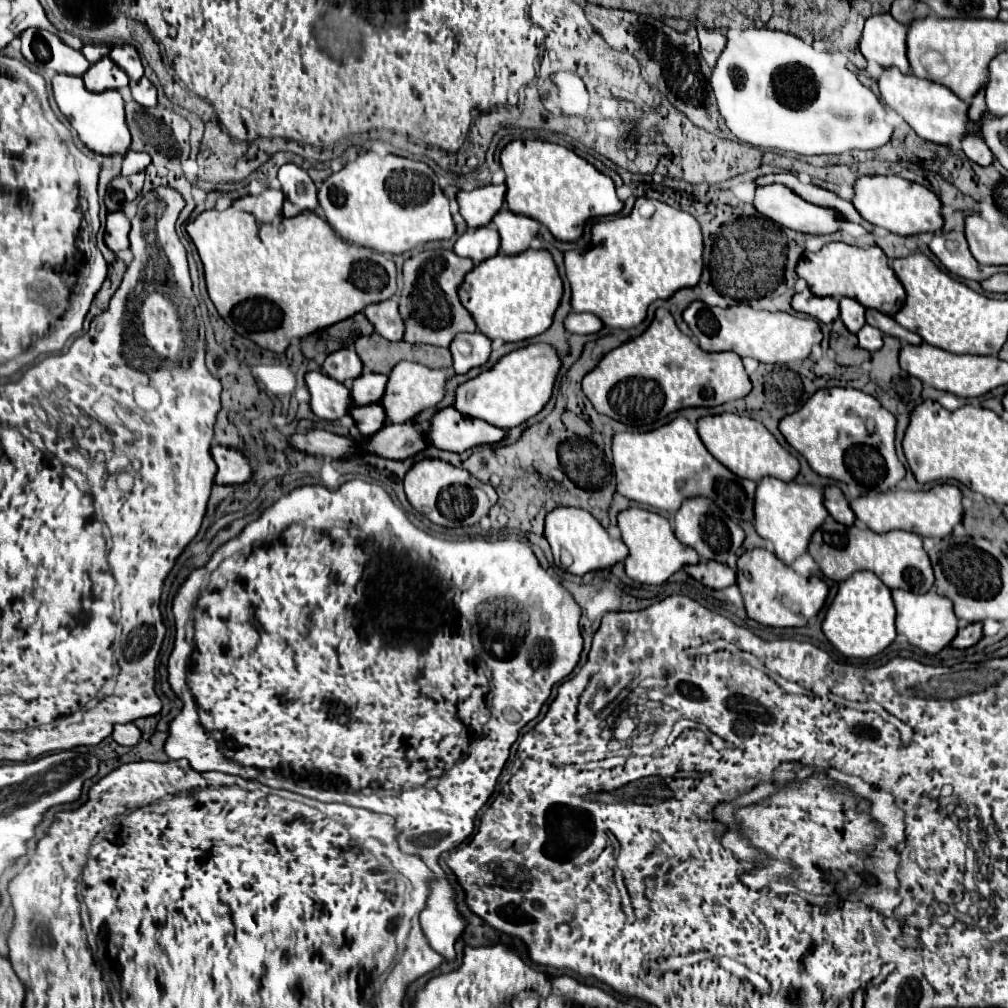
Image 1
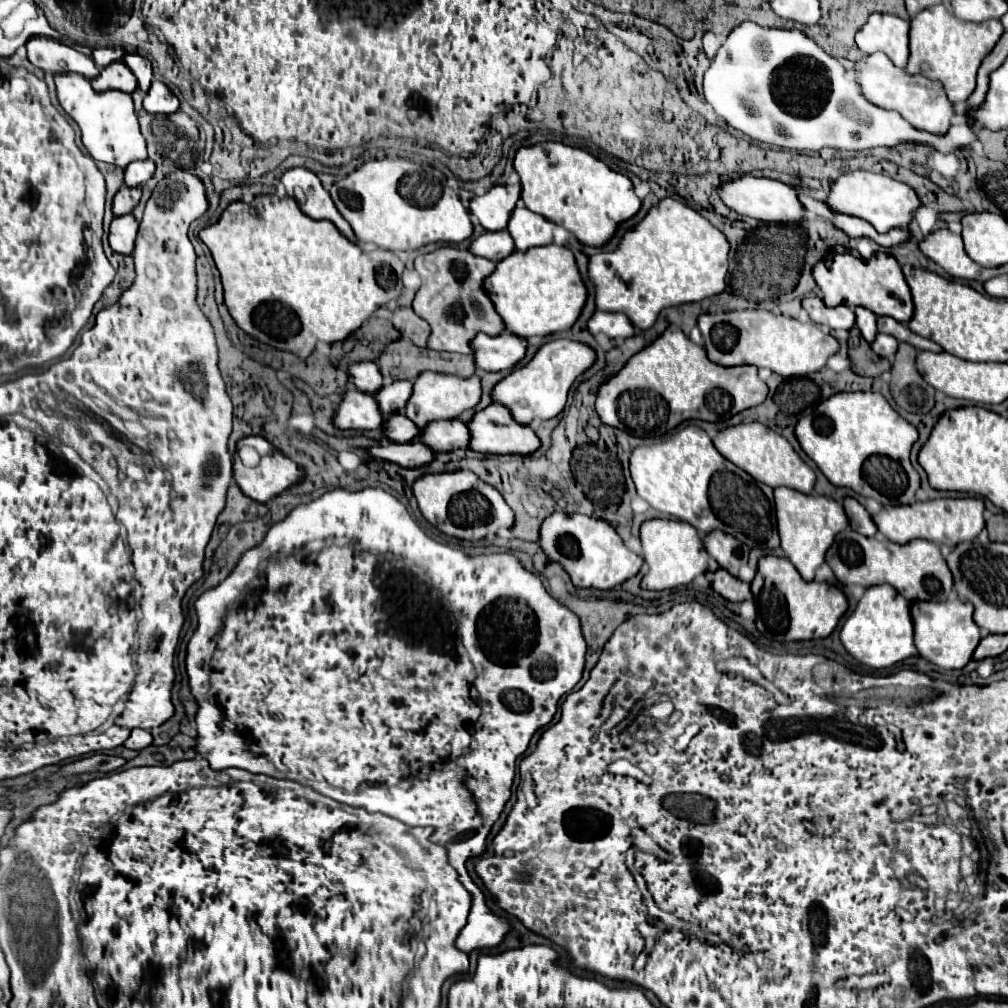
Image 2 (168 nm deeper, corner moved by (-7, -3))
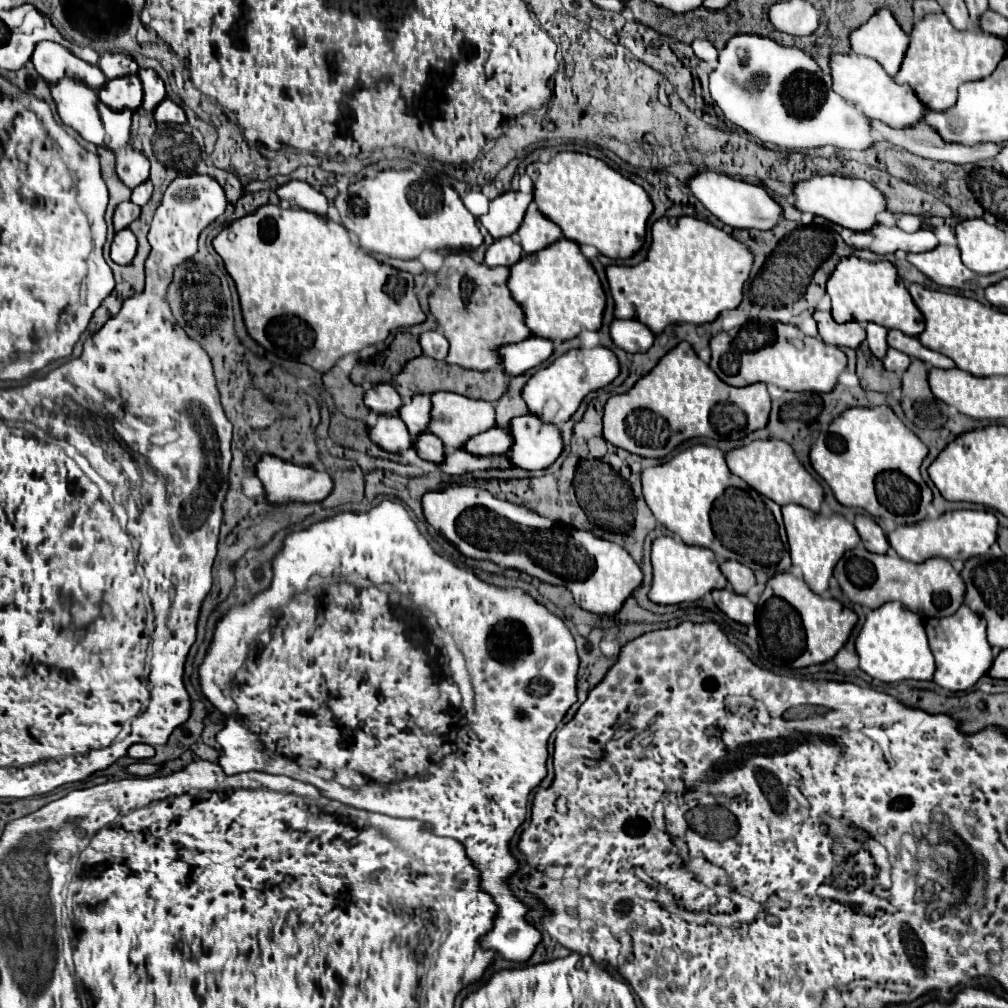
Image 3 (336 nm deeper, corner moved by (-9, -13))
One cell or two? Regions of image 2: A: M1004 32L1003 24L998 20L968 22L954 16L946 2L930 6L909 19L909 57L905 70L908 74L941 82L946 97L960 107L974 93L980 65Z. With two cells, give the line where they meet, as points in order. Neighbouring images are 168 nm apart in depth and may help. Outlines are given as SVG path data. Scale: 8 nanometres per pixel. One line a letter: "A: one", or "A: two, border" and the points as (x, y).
A: one

